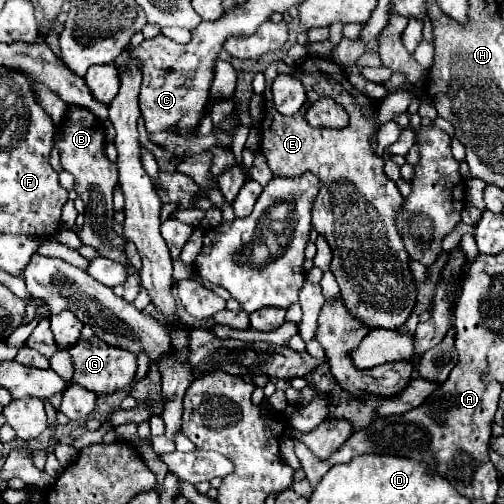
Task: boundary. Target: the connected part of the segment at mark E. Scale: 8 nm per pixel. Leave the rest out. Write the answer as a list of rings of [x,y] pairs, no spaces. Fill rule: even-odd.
[[[308,58],[302,68],[294,70],[306,90],[306,102],[302,110],[292,116],[276,114],[272,110],[272,94],[268,92],[264,96],[270,114],[266,114],[262,122],[262,152],[274,176],[300,176],[304,172],[318,176],[322,184],[312,210],[312,226],[332,248],[334,258],[330,262],[330,272],[340,286],[340,300],[346,310],[370,330],[398,330],[412,314],[418,294],[410,272],[410,256],[396,228],[396,216],[404,212],[406,200],[384,174],[384,158],[370,150],[376,108],[352,88],[348,78],[342,74],[334,78],[326,74],[324,68],[326,64],[322,58]],[[338,88],[360,98],[360,104],[350,112],[350,124],[342,130],[312,128],[304,120],[306,108],[320,96],[326,96],[328,90]]]

